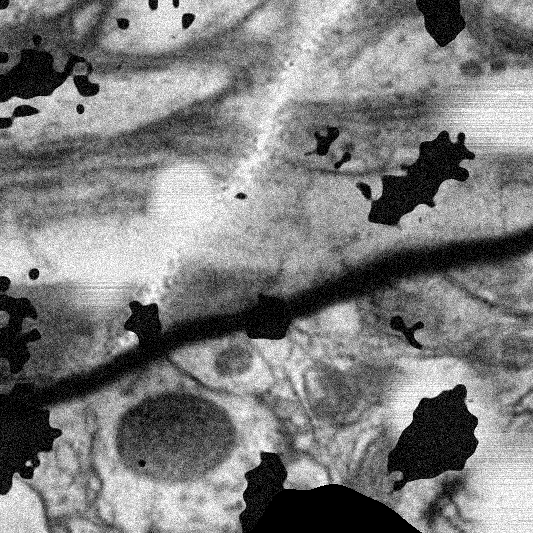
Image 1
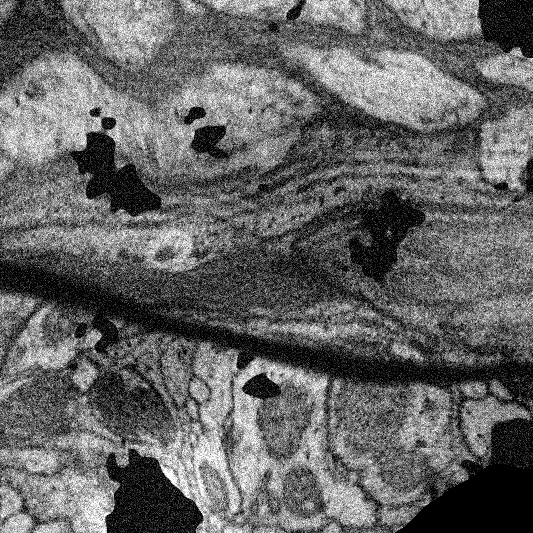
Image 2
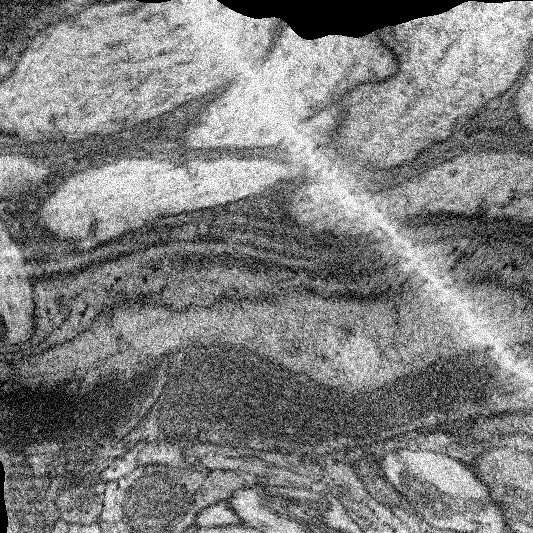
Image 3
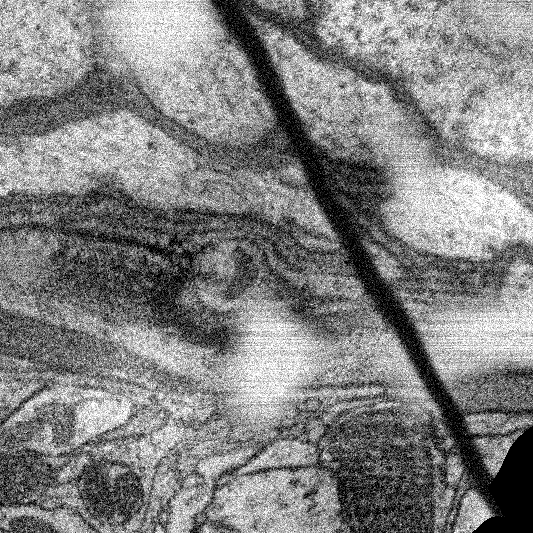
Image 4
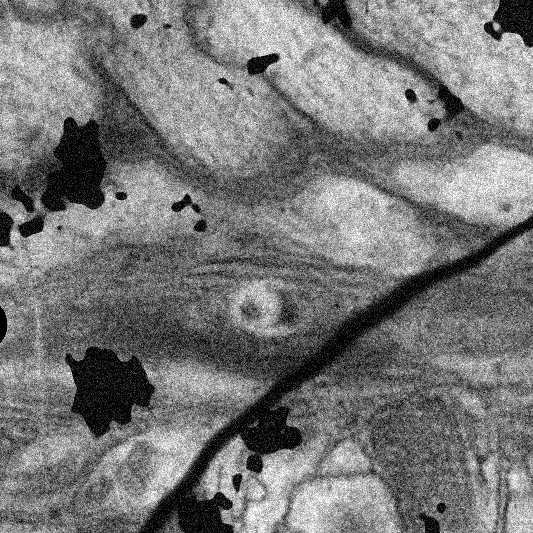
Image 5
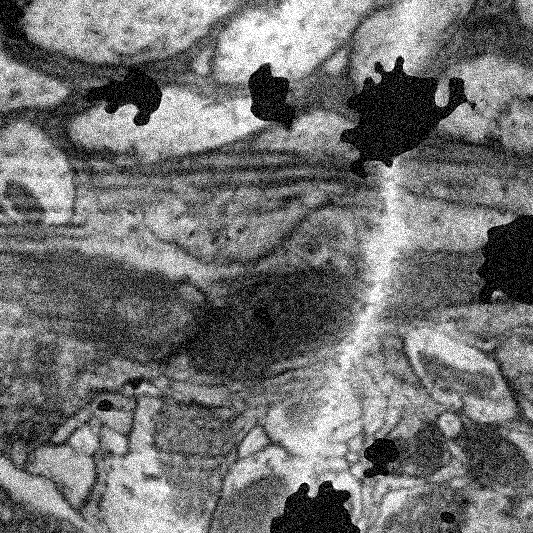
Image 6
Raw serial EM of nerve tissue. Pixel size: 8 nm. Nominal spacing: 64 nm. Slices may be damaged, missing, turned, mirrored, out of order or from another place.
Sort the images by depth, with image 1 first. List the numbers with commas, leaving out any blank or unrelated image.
1, 3, 6, 2, 5, 4

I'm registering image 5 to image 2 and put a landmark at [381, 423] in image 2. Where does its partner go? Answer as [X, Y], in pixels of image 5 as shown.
[453, 525]

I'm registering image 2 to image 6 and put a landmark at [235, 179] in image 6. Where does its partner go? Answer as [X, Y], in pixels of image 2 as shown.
[298, 141]

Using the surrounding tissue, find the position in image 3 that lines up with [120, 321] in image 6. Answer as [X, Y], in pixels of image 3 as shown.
[97, 419]

